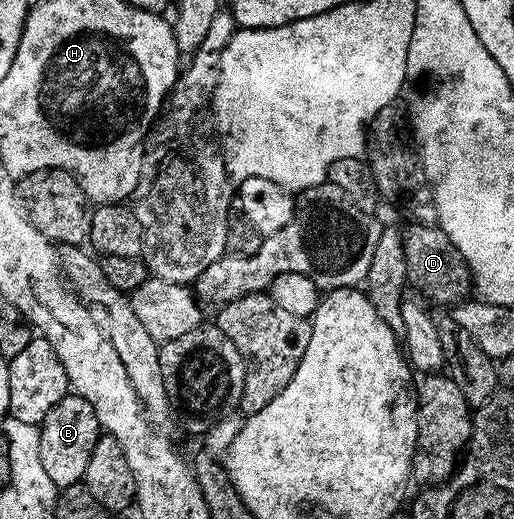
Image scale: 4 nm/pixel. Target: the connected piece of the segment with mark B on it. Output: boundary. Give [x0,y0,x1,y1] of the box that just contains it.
[39,395,102,490]

